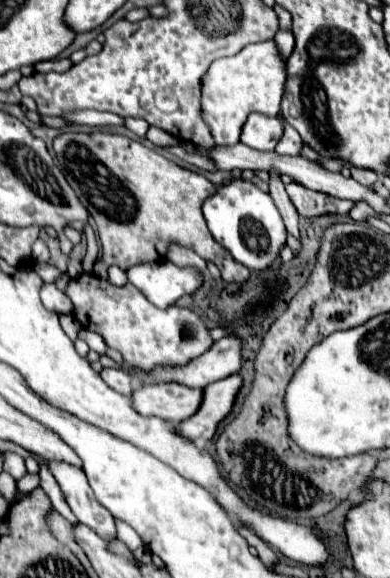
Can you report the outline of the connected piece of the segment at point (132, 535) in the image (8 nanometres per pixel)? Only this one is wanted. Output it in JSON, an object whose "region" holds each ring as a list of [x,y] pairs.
{"region":[[[115,519],[115,525],[117,525],[117,537],[119,537],[131,551],[135,551],[139,545],[143,545],[141,537],[137,537],[137,531],[133,531],[131,525],[127,525],[127,523],[121,521],[121,519]]]}

